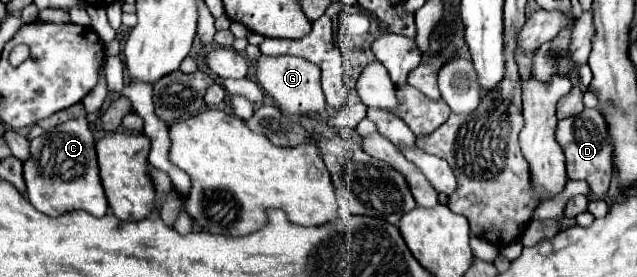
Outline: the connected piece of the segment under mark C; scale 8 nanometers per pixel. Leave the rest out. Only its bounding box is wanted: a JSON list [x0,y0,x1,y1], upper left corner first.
[23,120,109,216]

